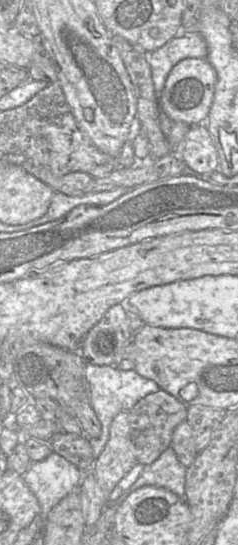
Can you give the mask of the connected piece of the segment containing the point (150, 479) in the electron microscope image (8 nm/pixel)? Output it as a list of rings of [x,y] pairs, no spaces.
[[[169,447],[161,456],[149,466],[145,466],[142,474],[136,482],[126,490],[122,499],[144,486],[155,486],[165,488],[180,496],[185,494],[187,468],[180,463],[174,450]]]

